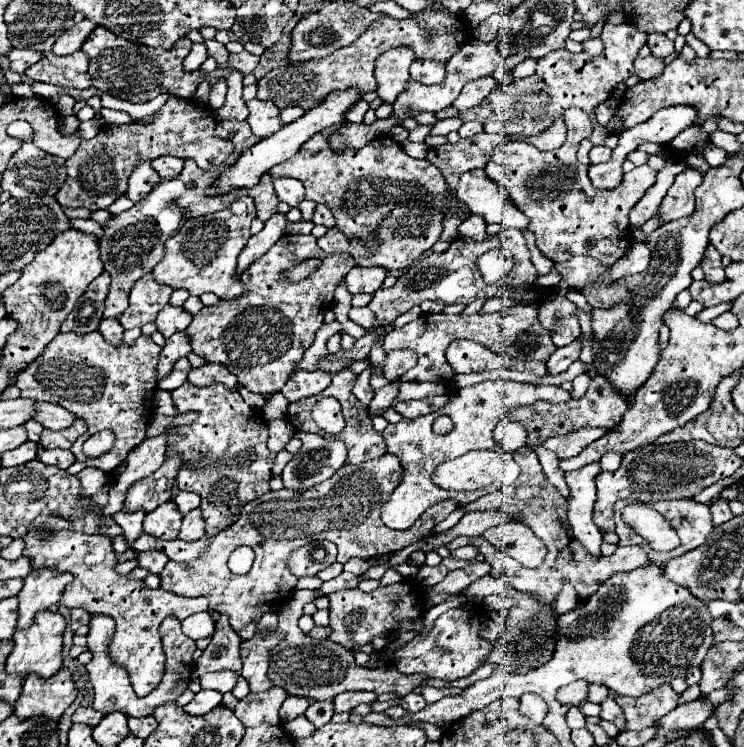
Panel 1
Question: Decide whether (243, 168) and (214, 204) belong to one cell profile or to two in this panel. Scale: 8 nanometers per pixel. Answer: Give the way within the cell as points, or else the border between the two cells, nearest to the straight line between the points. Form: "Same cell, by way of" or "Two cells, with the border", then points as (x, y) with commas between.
Two cells, with the border (220, 173), (220, 176), (214, 183), (206, 189), (205, 194), (208, 197), (227, 195), (236, 189), (255, 187), (261, 178), (268, 175)

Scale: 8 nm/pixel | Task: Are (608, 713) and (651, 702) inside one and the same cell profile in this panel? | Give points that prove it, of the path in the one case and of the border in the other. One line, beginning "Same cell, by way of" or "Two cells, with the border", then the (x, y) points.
Two cells, with the border (613, 694), (616, 703), (618, 703), (618, 705), (621, 707), (621, 710), (624, 712), (625, 730)

